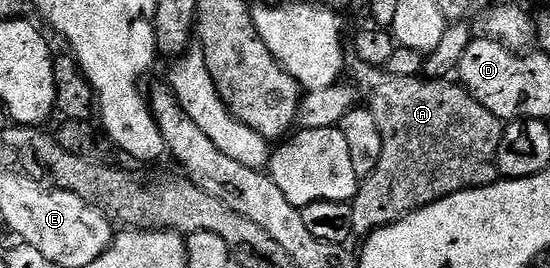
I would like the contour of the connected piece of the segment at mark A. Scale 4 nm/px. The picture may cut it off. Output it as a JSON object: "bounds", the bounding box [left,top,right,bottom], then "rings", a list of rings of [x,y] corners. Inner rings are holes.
{"bounds":[351,64,505,236],"rings":[[[356,64],[352,70],[360,81],[359,89],[368,93],[366,106],[376,117],[382,136],[382,156],[378,156],[374,172],[359,183],[356,197],[351,201],[352,232],[356,236],[367,236],[381,226],[391,225],[413,207],[428,206],[447,194],[491,184],[498,178],[496,157],[505,128],[502,119],[455,81],[424,76],[407,78],[404,74],[387,74],[386,71],[379,66],[363,64]]]}

